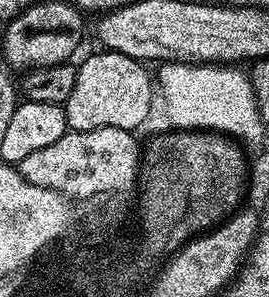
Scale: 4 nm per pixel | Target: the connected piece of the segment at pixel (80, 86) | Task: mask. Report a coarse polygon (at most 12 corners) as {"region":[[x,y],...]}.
{"region":[[97,51],[65,103],[73,131],[146,121],[152,73]]}

